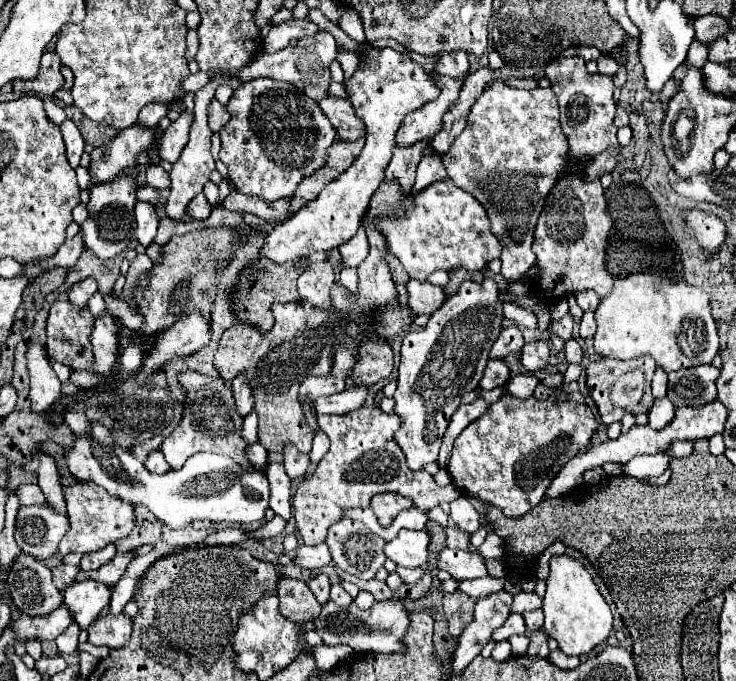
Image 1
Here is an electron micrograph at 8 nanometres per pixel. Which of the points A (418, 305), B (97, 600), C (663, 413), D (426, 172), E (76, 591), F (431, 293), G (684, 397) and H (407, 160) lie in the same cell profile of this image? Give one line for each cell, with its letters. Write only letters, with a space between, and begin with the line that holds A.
A F
B E
C
D
G
H

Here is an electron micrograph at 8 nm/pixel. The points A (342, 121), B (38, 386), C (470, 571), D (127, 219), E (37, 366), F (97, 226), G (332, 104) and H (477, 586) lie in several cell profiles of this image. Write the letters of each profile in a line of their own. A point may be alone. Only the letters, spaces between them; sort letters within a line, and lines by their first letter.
A G
B E
C
D F
H

